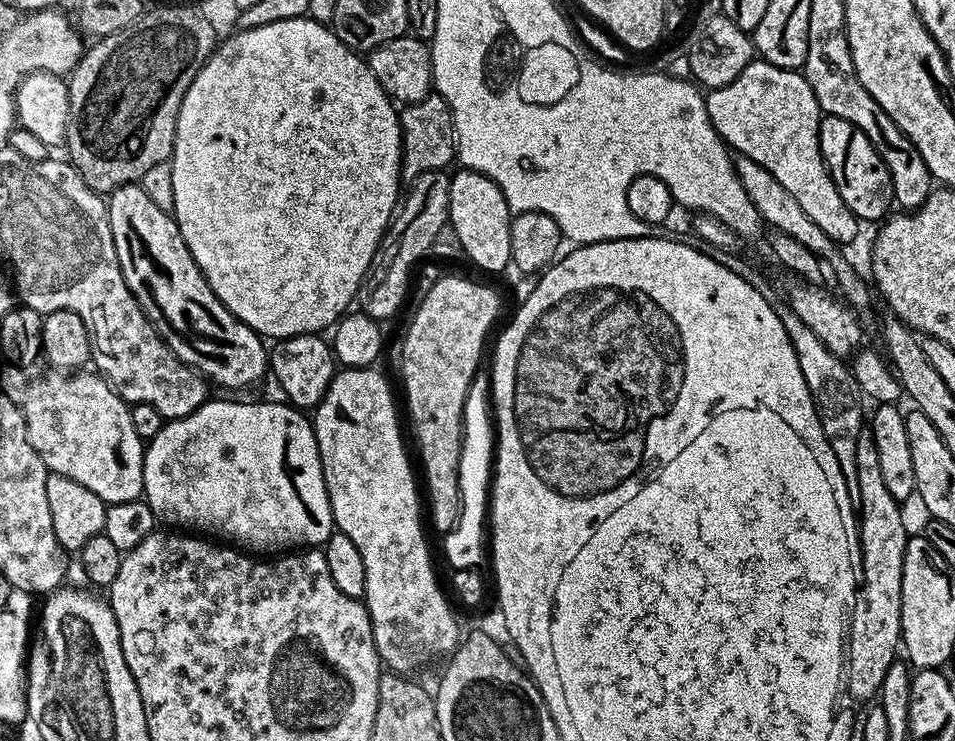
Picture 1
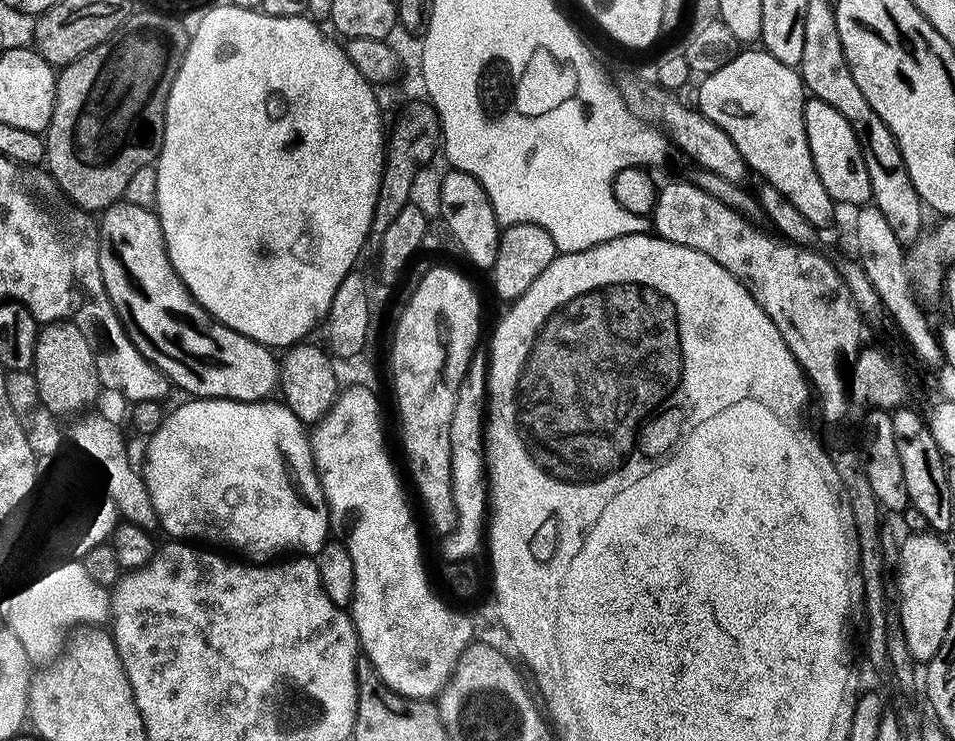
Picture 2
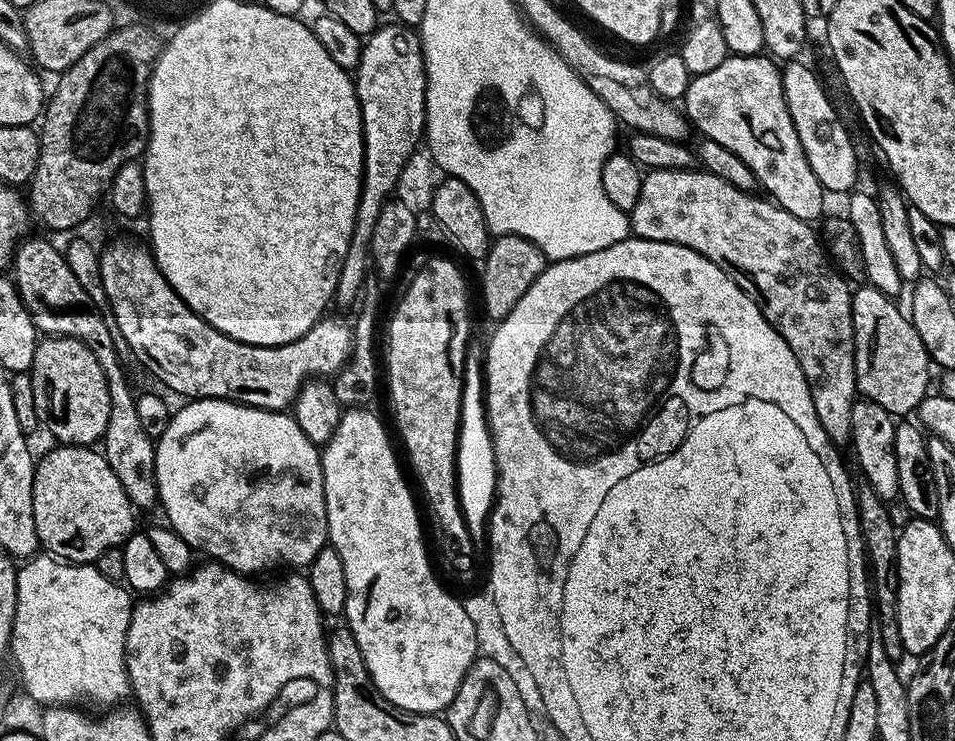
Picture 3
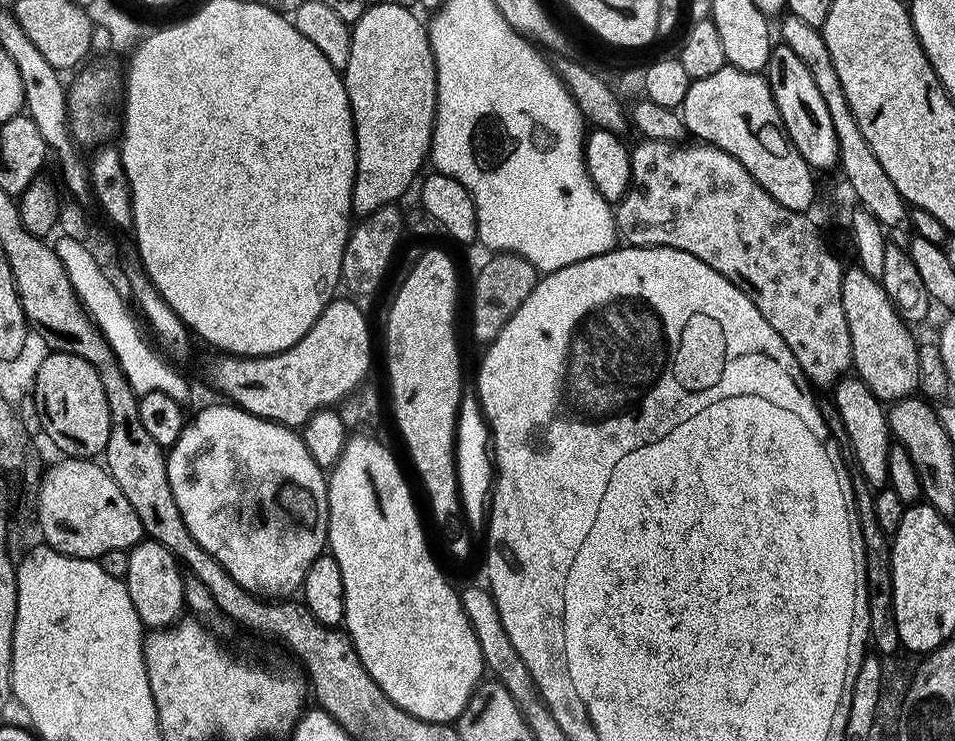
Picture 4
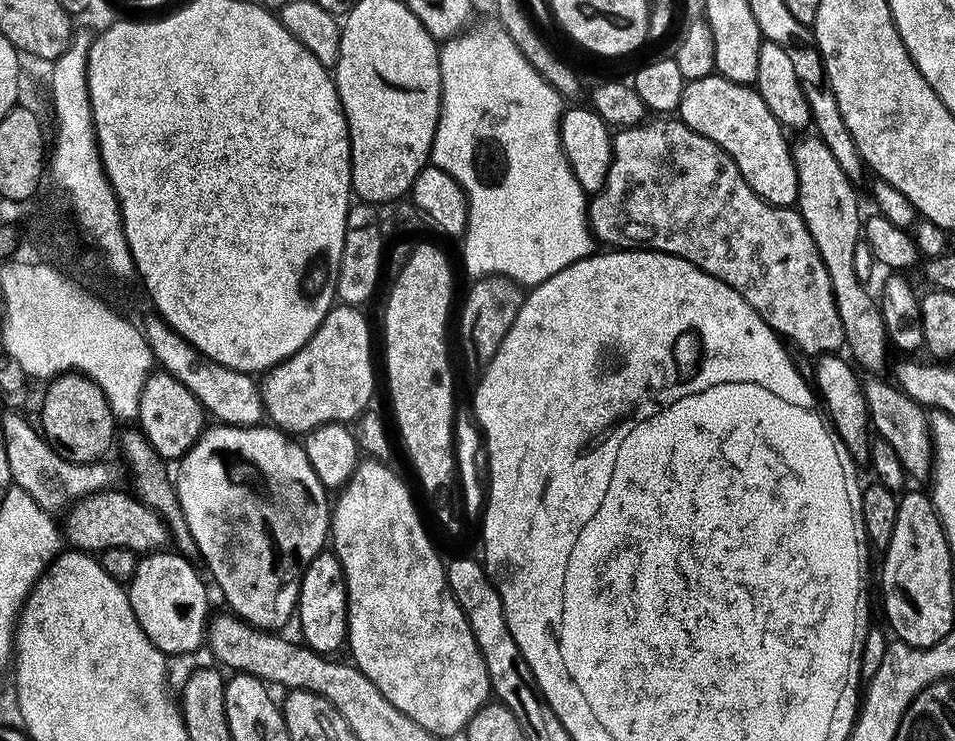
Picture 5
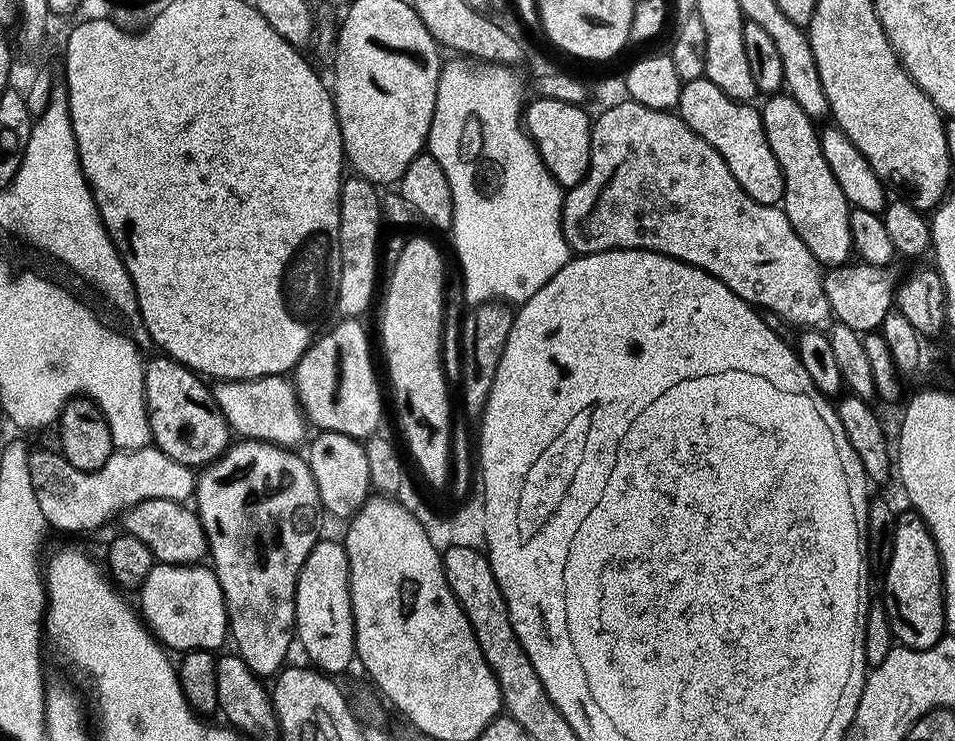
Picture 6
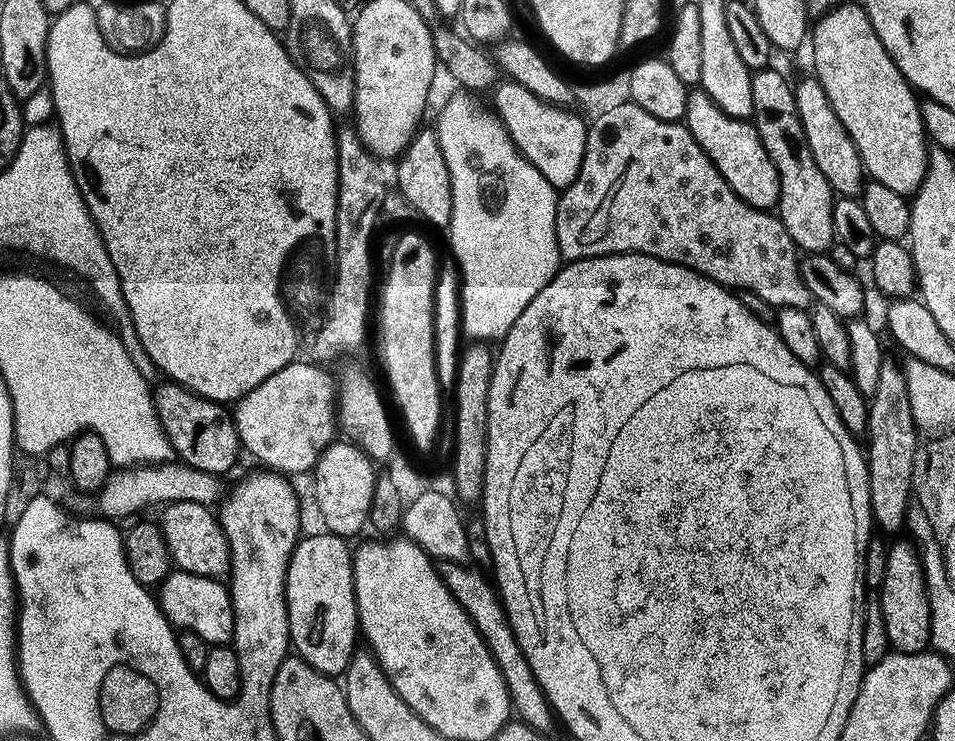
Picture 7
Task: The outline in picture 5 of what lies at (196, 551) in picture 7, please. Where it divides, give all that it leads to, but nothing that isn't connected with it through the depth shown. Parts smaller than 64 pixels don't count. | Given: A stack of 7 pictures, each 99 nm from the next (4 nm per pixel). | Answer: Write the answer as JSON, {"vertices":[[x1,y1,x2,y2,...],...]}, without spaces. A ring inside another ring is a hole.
{"vertices":[[105,490,93,496,83,496,67,509,62,520,62,532,73,549,89,554,101,554,110,547,126,547,137,554,163,549,169,543,168,527,153,508,147,508,127,491]]}

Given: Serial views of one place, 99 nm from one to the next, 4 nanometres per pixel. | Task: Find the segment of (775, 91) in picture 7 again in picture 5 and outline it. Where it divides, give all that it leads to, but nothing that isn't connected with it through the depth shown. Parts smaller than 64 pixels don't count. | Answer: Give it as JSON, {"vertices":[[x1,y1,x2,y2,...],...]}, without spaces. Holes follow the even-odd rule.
{"vertices":[[804,136,797,144,795,141,791,149,794,170,798,174,795,207,806,222,806,230,810,230,810,238,814,238,818,246,818,254,822,254,822,262,826,262,838,306,838,318,842,318,847,351,852,351,851,359,861,369,864,367,865,373,883,373,890,353,886,326,877,297,864,289,867,288,865,281,857,278,854,270,854,246,862,242,862,215,856,192,852,189,853,181,842,170,842,166,838,166,834,154,830,154,830,146,826,146,819,136]]}

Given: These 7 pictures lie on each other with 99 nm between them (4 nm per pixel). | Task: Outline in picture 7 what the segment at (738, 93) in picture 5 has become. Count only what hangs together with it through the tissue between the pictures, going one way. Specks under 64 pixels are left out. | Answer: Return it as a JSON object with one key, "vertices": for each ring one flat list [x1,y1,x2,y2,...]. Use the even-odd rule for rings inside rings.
{"vertices":[[702,90,688,93,683,123,698,142,698,146,712,160,720,176,752,208,772,210,780,203,780,179,774,162,766,154,755,123,739,120,726,114]]}

